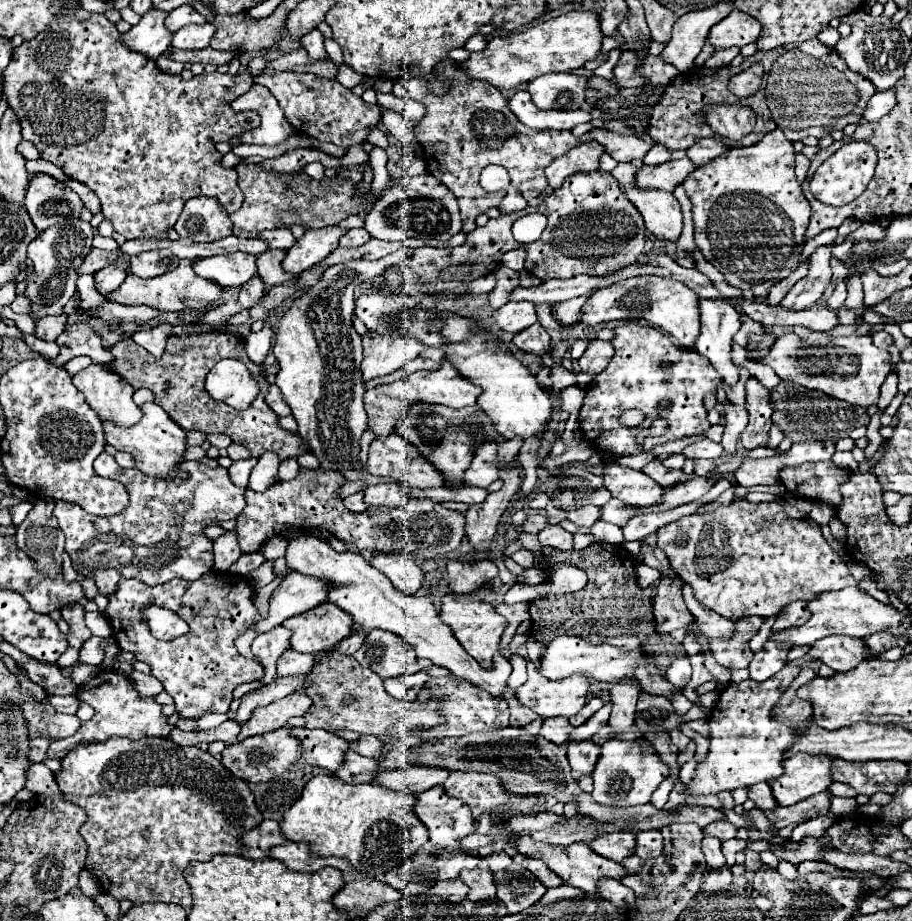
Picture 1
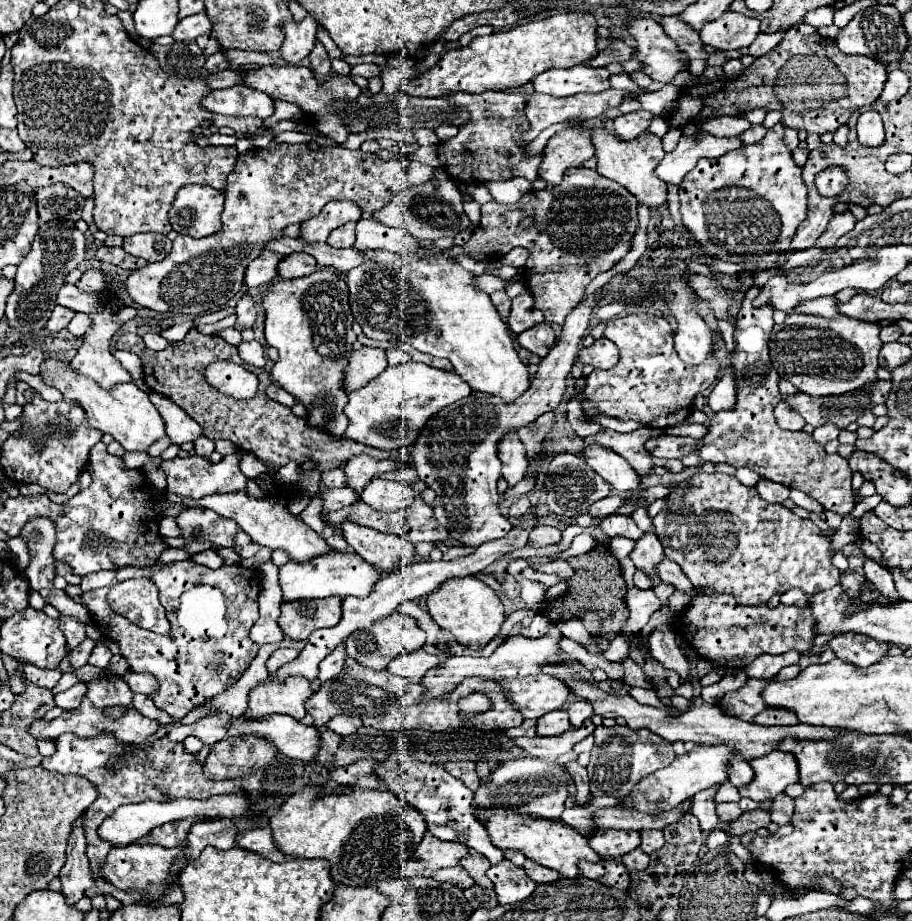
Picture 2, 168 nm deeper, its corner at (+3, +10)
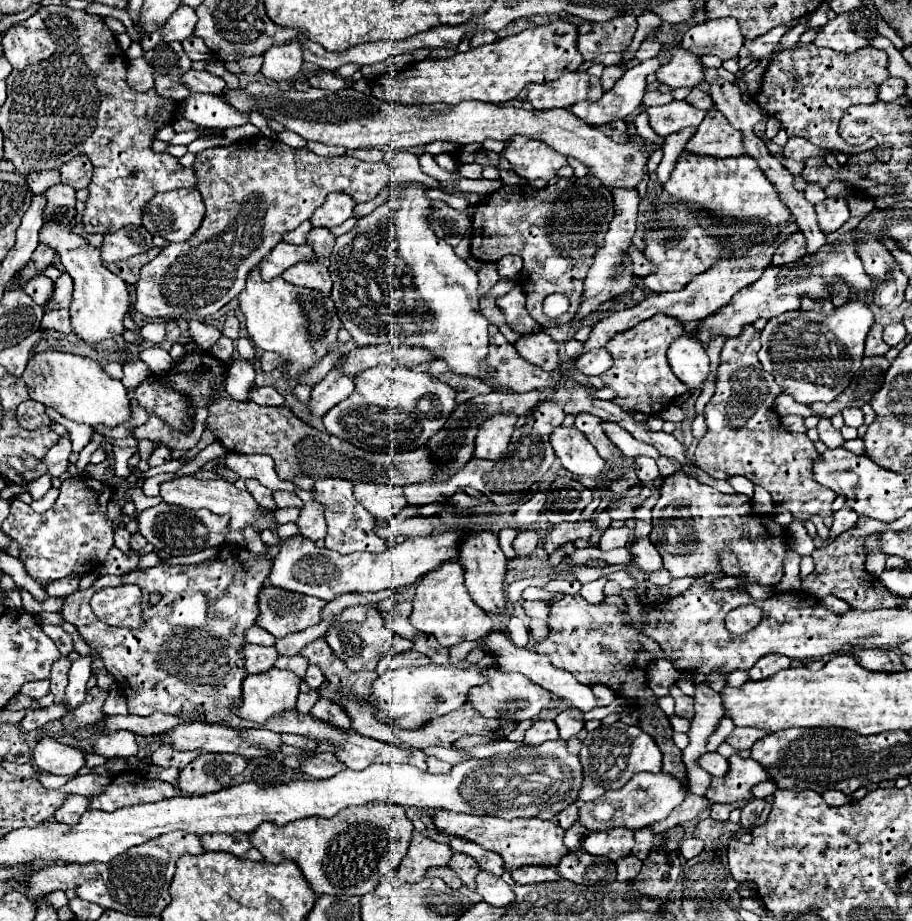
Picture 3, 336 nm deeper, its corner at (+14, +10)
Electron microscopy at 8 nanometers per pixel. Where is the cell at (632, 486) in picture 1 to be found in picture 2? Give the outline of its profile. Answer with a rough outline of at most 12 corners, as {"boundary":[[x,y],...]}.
{"boundary":[[583,447],[587,465],[613,489],[635,491],[639,473],[615,451]]}

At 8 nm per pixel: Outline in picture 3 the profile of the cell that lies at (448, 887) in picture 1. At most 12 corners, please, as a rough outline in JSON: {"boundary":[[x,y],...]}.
{"boundary":[[436,867],[428,877],[438,877],[456,890],[462,887],[450,867]]}

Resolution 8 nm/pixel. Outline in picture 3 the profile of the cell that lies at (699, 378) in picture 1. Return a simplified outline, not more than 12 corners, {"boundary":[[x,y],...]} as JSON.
{"boundary":[[654,315],[608,343],[600,377],[624,411],[656,415],[688,391],[666,351],[684,327]]}

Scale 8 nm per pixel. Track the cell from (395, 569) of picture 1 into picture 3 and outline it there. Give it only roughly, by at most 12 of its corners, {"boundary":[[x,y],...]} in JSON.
{"boundary":[[316,479],[326,549],[380,553],[374,517],[346,479]]}

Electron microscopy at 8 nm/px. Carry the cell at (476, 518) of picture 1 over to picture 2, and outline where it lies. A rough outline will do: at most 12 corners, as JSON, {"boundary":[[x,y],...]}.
{"boundary":[[517,433],[499,443],[505,481],[515,487],[527,471]]}

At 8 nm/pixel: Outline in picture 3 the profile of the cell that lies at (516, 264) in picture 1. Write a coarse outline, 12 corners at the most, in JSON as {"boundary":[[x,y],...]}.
{"boundary":[[506,255],[498,265],[500,277],[514,279],[522,269],[522,259]]}

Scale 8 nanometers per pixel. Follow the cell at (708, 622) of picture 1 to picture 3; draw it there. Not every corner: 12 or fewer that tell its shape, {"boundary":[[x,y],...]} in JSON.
{"boundary":[[648,537],[632,539],[632,563],[646,571],[662,569],[662,557]]}

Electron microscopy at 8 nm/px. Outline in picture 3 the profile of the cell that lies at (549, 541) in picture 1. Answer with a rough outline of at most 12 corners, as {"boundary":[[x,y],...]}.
{"boundary":[[522,531],[514,539],[518,557],[528,557],[538,547],[536,531]]}

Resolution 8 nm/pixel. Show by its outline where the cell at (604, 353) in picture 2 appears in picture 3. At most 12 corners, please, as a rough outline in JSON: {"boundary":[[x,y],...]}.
{"boundary":[[592,349],[576,361],[584,375],[602,375],[612,367],[606,349]]}

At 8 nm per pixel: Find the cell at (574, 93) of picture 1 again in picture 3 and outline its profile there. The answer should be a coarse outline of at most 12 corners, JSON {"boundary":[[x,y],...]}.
{"boundary":[[566,73],[528,85],[534,109],[570,109],[602,97],[600,77]]}

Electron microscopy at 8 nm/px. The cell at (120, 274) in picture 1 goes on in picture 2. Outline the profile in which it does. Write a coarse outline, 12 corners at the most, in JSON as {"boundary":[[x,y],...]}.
{"boundary":[[87,269],[75,285],[83,291],[101,291],[107,275]]}

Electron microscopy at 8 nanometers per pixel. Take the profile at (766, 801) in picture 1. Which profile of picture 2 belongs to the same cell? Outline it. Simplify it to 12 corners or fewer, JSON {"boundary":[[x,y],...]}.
{"boundary":[[743,759],[731,763],[731,783],[735,787],[749,785],[755,771]]}

